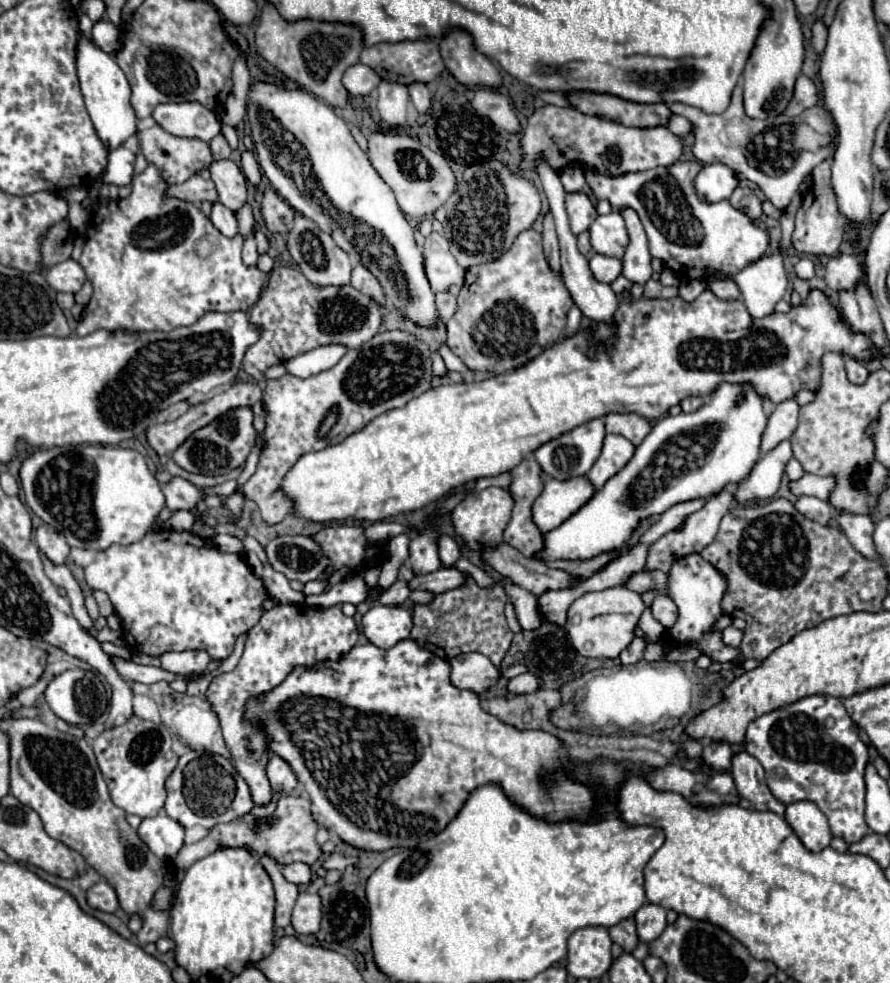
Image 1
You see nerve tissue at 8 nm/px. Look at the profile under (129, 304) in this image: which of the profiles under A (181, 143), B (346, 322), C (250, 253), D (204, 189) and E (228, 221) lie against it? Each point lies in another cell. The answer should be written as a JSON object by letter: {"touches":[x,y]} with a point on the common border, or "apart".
{"A":{"touches":[160,172]},"B":{"touches":[261,292]},"C":{"touches":[241,255]},"D":{"touches":[180,198]},"E":{"touches":[219,230]}}

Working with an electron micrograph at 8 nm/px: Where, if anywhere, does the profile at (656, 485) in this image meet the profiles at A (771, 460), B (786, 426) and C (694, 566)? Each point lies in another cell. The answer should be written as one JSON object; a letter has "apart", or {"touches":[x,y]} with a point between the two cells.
{"A":{"touches":[749,473]},"B":{"touches":[761,436]},"C":"apart"}

